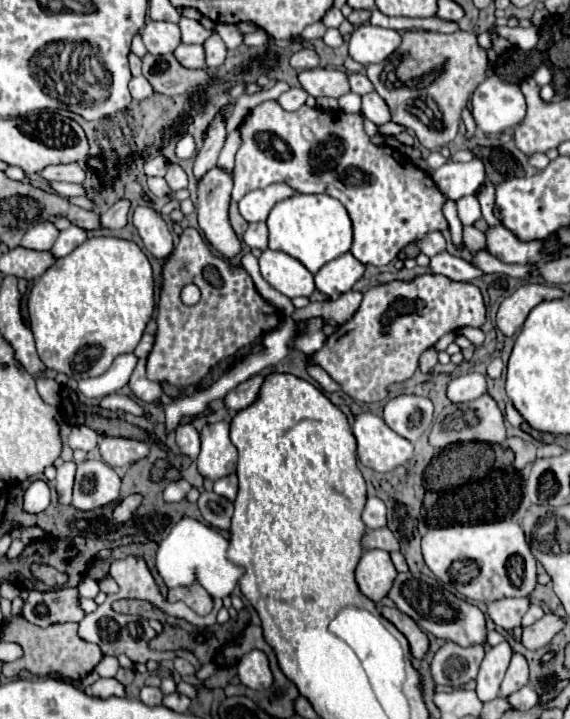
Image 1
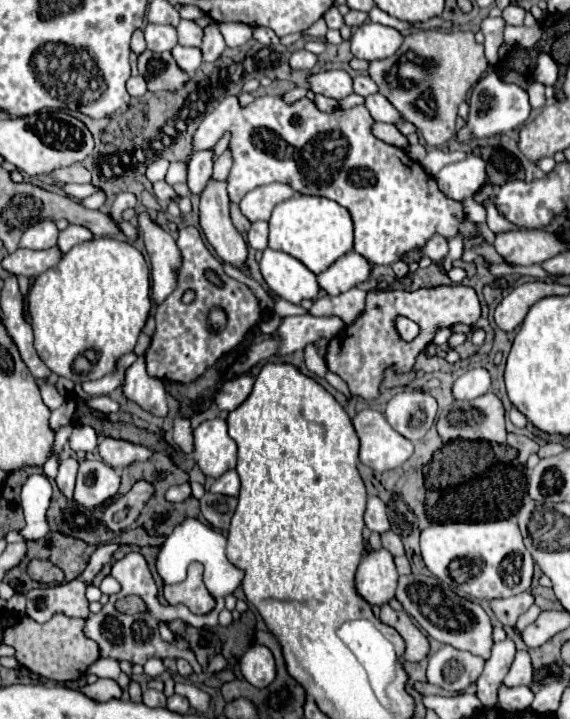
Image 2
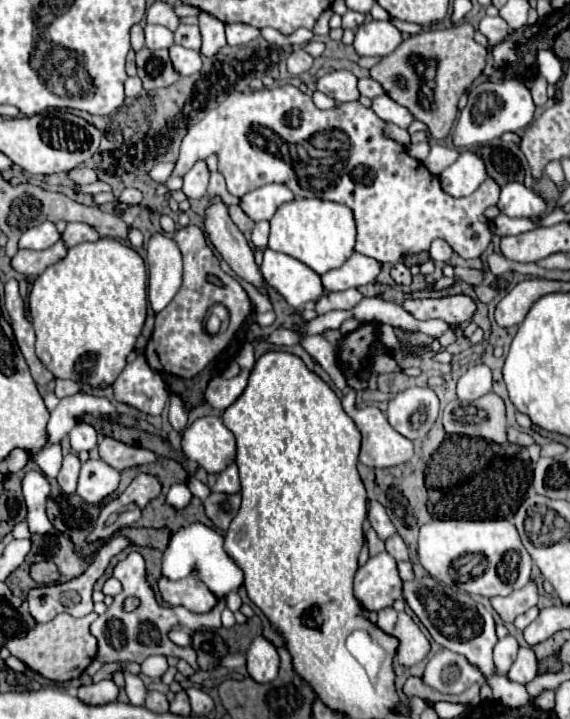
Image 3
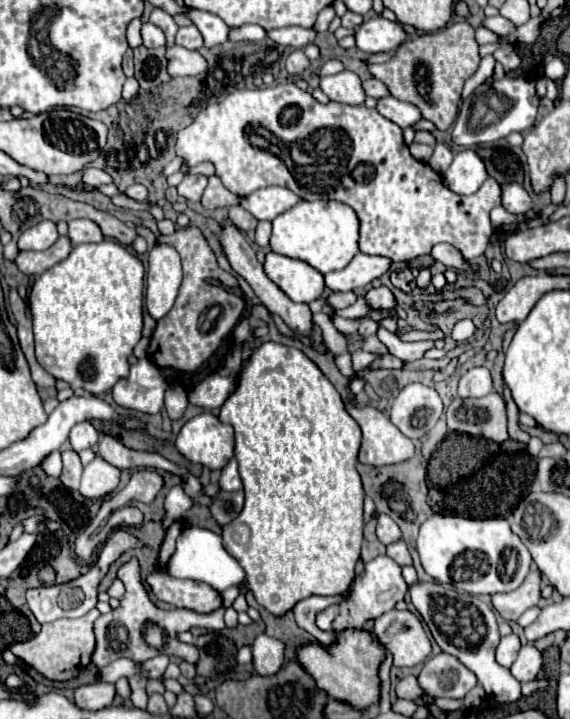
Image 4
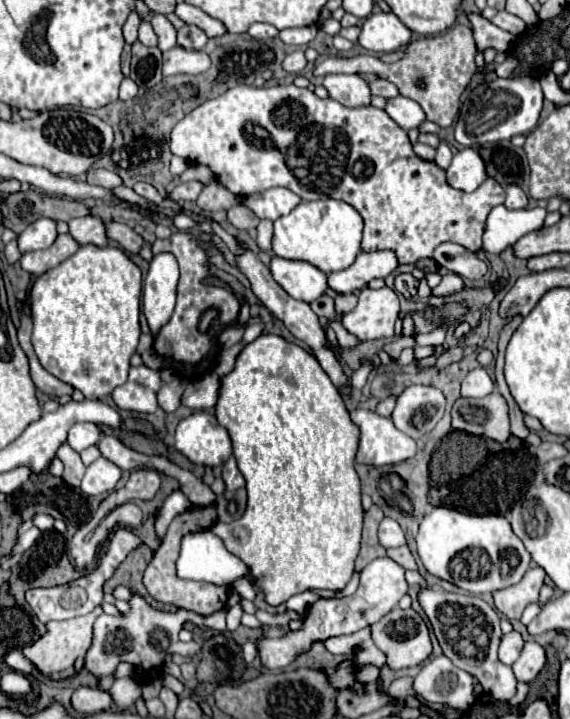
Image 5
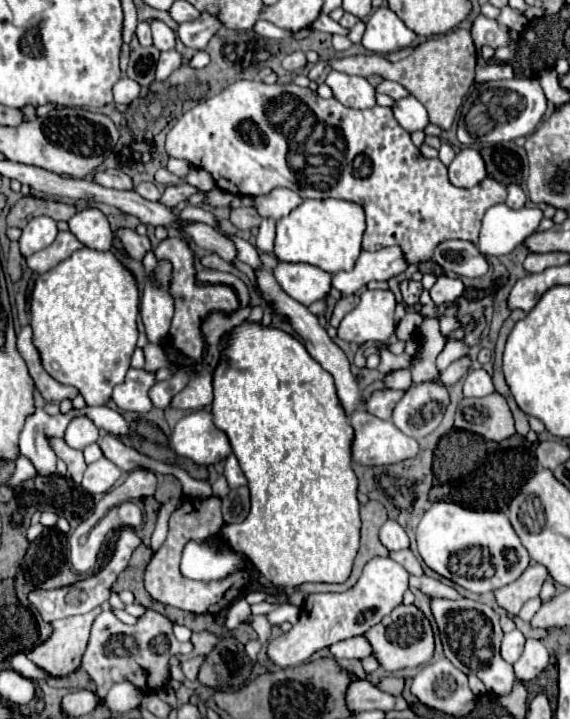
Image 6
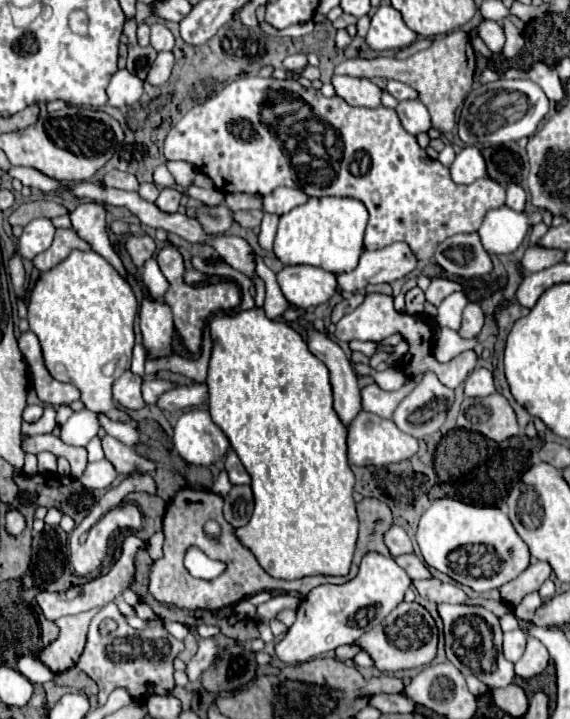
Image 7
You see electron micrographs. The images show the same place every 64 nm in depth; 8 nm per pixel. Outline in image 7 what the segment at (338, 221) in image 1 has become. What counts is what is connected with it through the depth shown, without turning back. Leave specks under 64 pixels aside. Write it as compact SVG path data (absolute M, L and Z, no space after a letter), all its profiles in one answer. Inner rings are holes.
M310 198L308 204L302 204L288 214L280 216L278 232L274 238L274 254L286 266L308 264L318 266L332 274L352 272L358 266L362 252L362 238L368 224L368 210L356 198Z

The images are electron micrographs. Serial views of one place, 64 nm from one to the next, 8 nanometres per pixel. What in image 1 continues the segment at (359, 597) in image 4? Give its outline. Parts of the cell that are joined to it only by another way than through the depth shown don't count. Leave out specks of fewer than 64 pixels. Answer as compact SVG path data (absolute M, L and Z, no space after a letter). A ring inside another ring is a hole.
M366 550L356 568L356 582L364 596L372 602L380 602L388 596L396 574L398 572L386 550Z

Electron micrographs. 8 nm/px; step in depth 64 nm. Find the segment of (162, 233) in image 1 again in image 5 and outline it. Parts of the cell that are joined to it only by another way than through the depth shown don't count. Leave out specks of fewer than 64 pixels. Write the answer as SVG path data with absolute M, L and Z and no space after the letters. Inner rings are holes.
M158 254L150 262L150 270L144 280L142 290L142 312L148 320L152 336L168 324L174 304L176 304L176 284L178 284L176 258L172 254Z

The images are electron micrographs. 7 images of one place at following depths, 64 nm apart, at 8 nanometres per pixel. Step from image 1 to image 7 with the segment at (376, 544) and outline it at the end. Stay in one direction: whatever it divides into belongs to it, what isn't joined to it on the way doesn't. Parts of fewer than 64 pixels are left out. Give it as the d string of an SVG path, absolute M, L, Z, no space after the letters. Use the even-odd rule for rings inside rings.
M416 554L400 556L400 558L396 558L396 564L398 564L398 566L402 566L402 568L408 572L408 576L410 576L412 580L424 580L424 578L432 578L430 570L426 568L426 564L422 564L422 560L420 560Z

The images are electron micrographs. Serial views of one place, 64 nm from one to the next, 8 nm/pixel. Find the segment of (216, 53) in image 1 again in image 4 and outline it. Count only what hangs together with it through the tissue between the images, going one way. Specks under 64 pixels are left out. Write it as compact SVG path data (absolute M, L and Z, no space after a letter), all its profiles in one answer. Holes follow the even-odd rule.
M188 8L188 18L202 32L206 46L216 46L216 44L222 44L224 40L228 40L230 28L218 16L212 16L210 12L204 12L204 10Z

